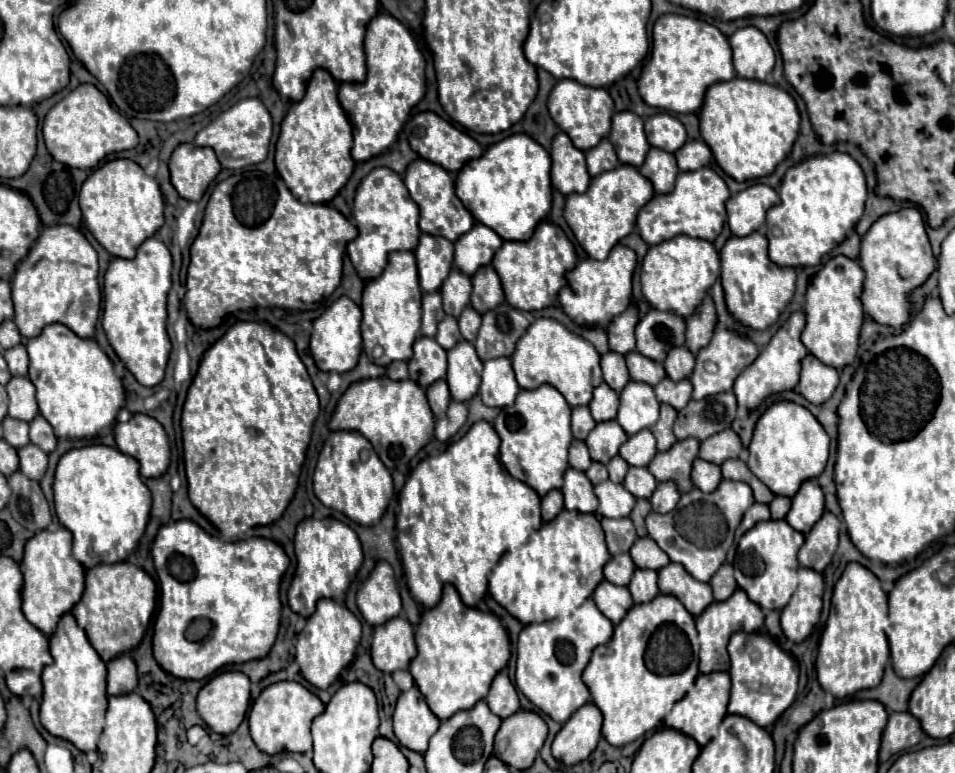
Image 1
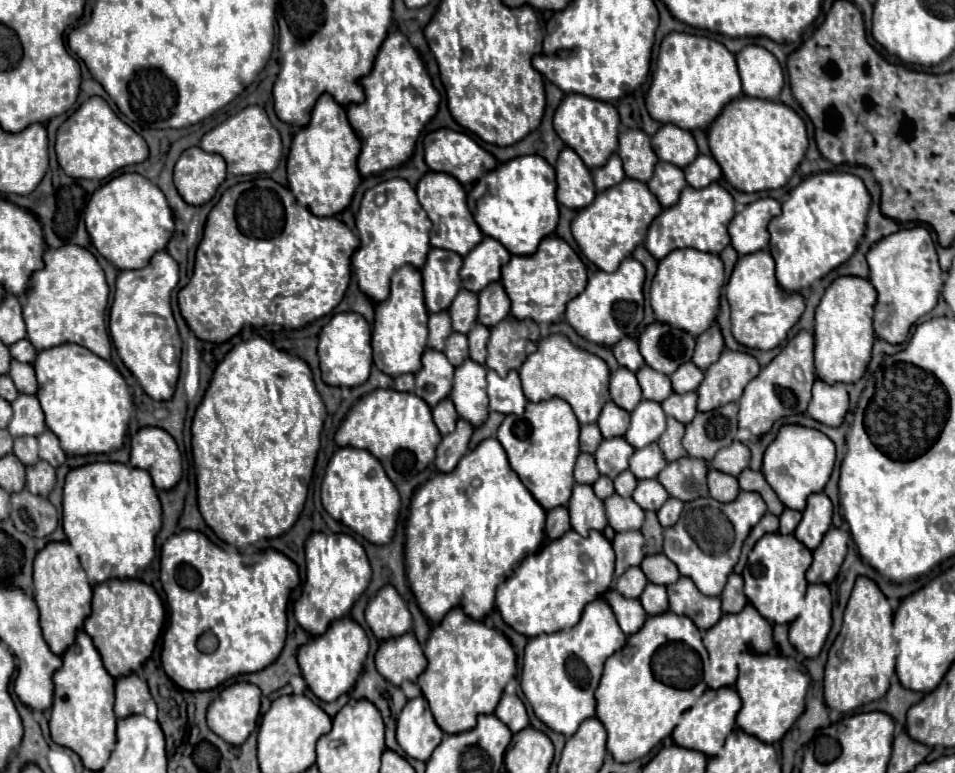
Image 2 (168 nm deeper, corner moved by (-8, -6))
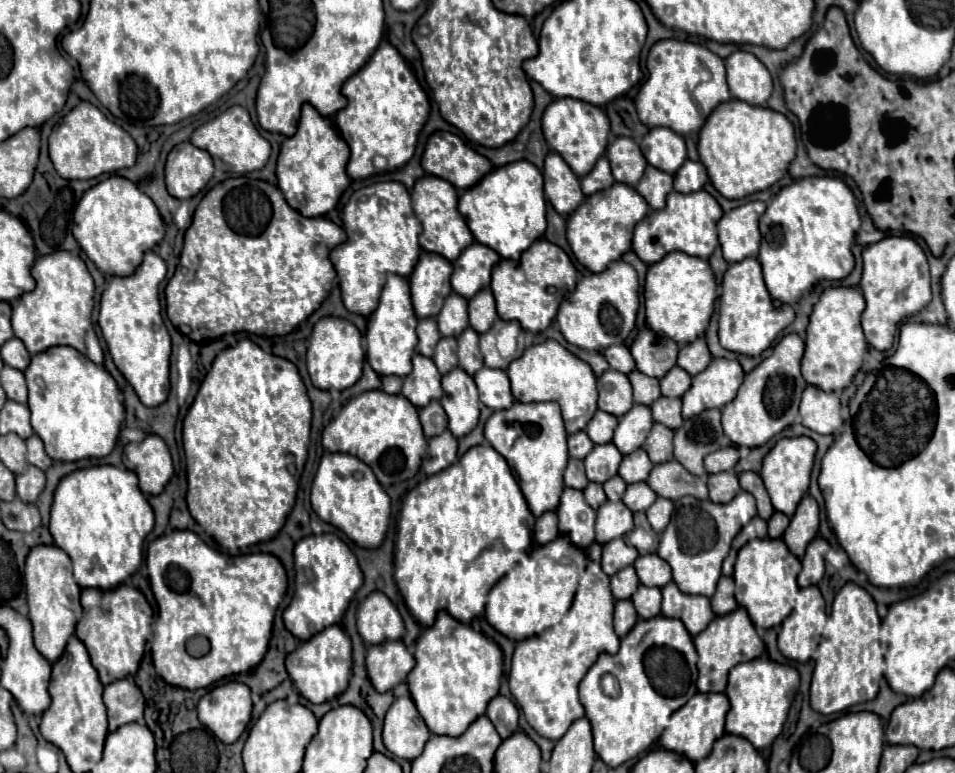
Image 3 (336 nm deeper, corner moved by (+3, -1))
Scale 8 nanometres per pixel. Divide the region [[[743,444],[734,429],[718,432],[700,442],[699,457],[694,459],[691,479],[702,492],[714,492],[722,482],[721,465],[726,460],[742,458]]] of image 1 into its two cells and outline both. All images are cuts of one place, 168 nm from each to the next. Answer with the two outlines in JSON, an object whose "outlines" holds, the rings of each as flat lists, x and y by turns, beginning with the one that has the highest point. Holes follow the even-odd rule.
{"outlines":[[[728,428,700,442,699,458,721,466,726,460,742,458,740,452,745,452,740,437,734,429]],[[696,457,692,466,691,479,694,486,702,492,714,492,723,480,721,466]]]}

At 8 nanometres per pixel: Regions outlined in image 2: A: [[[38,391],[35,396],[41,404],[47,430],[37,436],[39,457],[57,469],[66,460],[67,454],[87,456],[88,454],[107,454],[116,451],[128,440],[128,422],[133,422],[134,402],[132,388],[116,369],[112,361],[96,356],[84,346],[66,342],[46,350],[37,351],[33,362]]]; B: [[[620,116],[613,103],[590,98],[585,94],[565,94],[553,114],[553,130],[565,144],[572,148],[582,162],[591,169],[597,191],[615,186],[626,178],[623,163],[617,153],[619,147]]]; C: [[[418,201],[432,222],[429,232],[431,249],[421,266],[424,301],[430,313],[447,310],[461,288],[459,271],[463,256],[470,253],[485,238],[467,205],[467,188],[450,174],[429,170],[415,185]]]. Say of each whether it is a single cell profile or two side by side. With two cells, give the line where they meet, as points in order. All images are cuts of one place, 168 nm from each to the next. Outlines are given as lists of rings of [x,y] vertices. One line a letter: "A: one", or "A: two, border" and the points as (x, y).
A: two, border (47, 429), (55, 435), (59, 446), (67, 453)
B: two, border (616, 153), (613, 153), (601, 165), (591, 169)
C: two, border (431, 247), (452, 249), (462, 256)

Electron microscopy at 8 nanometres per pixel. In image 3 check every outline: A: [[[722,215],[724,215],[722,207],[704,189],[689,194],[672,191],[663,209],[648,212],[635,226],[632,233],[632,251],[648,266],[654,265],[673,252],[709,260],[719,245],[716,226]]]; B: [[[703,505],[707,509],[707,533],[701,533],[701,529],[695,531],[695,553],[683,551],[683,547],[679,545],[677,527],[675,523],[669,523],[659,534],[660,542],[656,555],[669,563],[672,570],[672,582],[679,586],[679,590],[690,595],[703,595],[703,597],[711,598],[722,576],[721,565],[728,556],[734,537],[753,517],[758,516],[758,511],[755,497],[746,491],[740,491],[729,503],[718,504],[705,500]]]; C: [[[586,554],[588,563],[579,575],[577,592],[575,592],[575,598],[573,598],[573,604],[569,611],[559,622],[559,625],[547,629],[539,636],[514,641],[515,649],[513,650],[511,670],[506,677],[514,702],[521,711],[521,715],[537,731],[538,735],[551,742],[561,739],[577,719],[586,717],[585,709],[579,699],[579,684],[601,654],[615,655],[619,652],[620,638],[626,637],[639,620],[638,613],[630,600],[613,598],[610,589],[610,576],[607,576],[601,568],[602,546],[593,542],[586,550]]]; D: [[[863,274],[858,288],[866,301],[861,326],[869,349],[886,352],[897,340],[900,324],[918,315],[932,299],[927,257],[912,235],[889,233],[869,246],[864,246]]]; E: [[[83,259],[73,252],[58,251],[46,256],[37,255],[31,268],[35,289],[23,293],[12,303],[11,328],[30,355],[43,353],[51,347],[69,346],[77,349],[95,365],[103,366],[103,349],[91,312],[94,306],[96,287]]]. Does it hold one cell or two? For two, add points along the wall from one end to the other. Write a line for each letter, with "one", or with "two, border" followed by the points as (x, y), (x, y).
A: one
B: one
C: two, border (616, 600), (613, 606), (613, 629), (619, 638)
D: one
E: one

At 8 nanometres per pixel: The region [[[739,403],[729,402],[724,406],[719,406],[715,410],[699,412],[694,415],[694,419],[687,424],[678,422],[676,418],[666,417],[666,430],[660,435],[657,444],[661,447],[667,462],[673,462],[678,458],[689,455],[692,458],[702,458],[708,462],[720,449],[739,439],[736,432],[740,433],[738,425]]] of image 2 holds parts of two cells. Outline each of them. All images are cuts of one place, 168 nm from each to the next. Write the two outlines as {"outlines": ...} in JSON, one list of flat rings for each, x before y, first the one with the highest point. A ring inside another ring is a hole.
{"outlines":[[[729,402,715,410,699,412,685,424,682,446,692,458,708,462,720,449,739,439,739,403]],[[671,416,666,417,666,430,660,435,657,444,661,447,667,462,673,462,687,455,681,443,684,434,685,424]]]}

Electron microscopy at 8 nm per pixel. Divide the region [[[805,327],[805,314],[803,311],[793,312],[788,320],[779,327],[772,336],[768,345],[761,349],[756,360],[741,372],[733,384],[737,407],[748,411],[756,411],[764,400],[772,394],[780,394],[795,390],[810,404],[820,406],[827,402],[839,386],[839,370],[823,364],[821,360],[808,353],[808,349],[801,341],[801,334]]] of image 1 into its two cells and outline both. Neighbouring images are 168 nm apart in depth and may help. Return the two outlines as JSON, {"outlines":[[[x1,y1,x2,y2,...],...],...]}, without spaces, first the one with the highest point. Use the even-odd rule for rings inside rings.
{"outlines":[[[803,311,793,312,788,320,779,327,772,336,768,345,761,349,756,360,741,372,733,384,737,407,748,411,756,411,764,400,772,394,780,394,795,390,800,381,801,363,808,353,808,349,801,341,801,334,805,327,805,314]],[[807,354,801,363,800,381,795,391,810,404,820,406,831,398,839,386,839,372,837,368,831,368,812,354]]]}

